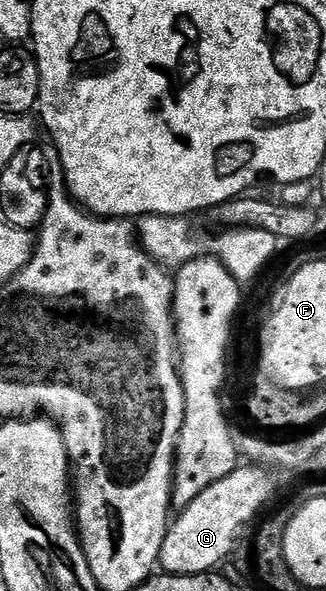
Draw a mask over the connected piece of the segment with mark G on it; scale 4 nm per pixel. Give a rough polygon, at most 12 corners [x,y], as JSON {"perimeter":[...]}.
{"perimeter":[[240,465],[171,520],[159,566],[202,575],[271,501],[263,466]]}

